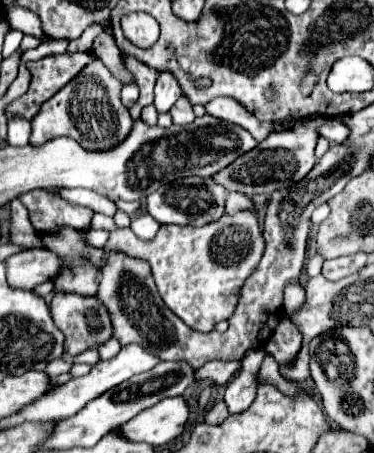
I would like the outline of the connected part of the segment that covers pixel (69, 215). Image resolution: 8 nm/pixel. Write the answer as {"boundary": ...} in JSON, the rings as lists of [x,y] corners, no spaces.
{"boundary":[[[35,189],[35,191],[19,197],[19,201],[27,207],[31,225],[37,231],[55,229],[61,225],[71,225],[77,229],[91,225],[93,211],[89,207],[69,205],[67,201],[55,197],[51,189],[49,191],[47,189]]]}

